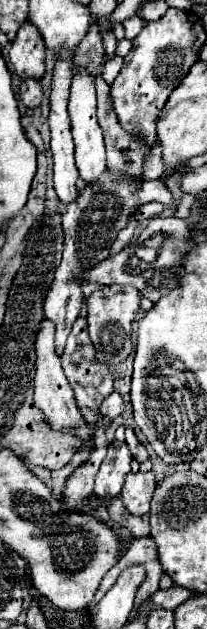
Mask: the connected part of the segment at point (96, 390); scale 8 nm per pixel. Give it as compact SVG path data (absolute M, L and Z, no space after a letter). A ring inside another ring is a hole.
M78 319L72 327L72 333L66 341L66 349L62 353L62 369L68 377L68 383L72 385L74 389L74 397L76 397L76 403L78 407L88 407L92 411L98 413L98 407L102 403L102 399L112 393L112 375L108 371L106 365L100 365L96 363L96 349L90 341L90 335L88 335L88 325L86 325L86 319Z

